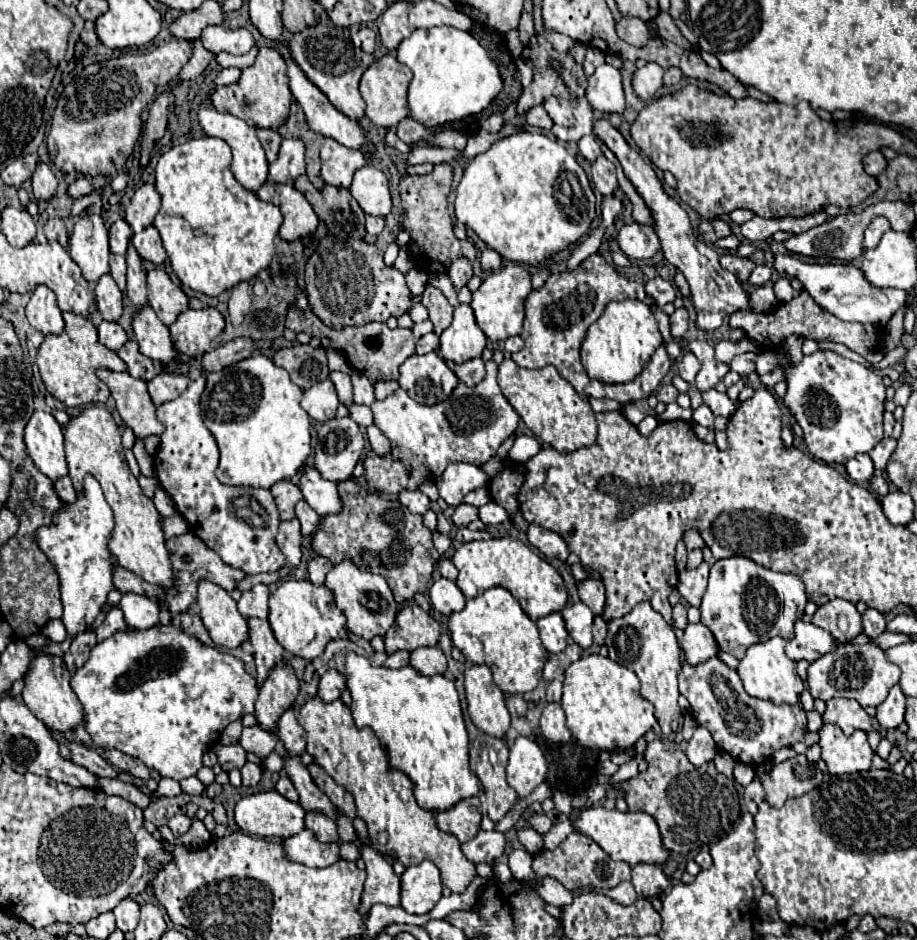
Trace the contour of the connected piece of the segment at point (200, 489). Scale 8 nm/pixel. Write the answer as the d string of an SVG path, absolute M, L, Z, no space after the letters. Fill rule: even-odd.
M196 374L176 400L156 408L156 416L164 424L164 434L154 456L154 474L190 528L218 552L224 564L242 570L246 576L278 572L284 568L284 554L276 546L280 518L270 490L226 486L215 476L220 455L214 436L202 422L200 398L204 384L204 376Z

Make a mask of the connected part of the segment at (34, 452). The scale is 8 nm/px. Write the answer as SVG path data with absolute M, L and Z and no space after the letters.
M36 410L26 424L24 432L28 456L34 460L36 468L44 472L52 482L60 476L68 476L68 462L64 454L64 436L60 424L50 412Z

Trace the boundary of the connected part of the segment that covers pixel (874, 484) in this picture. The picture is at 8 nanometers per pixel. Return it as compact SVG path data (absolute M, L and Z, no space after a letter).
M874 474L874 476L870 478L870 488L872 488L874 492L878 492L880 496L886 496L886 494L888 494L888 482L886 482L886 478L884 478L882 474Z

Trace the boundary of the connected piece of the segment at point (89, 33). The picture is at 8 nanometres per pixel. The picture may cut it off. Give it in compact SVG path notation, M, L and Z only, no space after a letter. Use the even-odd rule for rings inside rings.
M86 22L86 24L84 24L84 30L80 32L80 40L82 40L86 46L90 46L90 48L94 48L96 44L100 43L92 22Z

